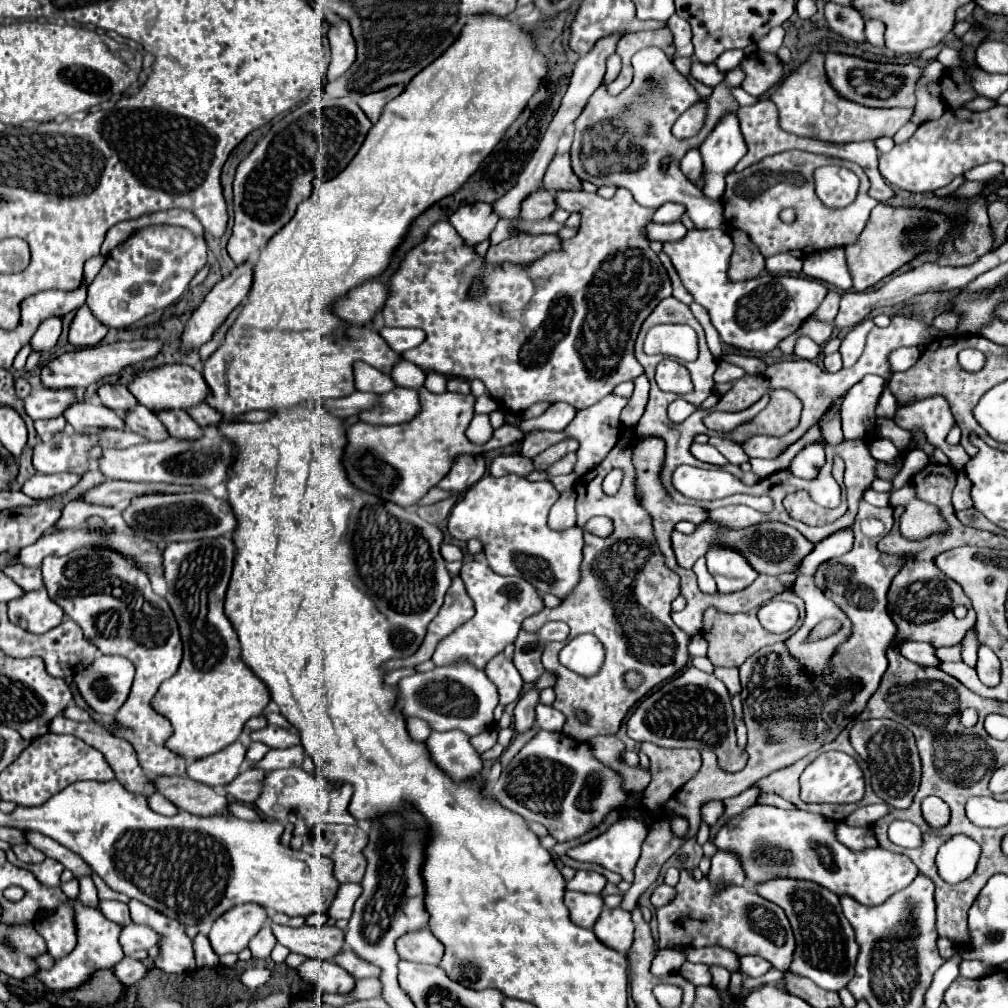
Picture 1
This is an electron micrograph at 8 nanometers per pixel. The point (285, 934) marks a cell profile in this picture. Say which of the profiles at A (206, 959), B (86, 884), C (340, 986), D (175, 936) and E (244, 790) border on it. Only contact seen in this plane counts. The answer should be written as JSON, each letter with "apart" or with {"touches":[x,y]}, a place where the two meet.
{"A":"apart","B":"apart","C":{"touches":[319,959]},"D":"apart","E":"apart"}

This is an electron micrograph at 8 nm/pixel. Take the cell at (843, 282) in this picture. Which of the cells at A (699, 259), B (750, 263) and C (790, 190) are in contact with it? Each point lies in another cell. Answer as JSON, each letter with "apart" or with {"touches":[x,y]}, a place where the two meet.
{"A":{"touches":[818,280]},"B":"apart","C":{"touches":[823,250]}}

